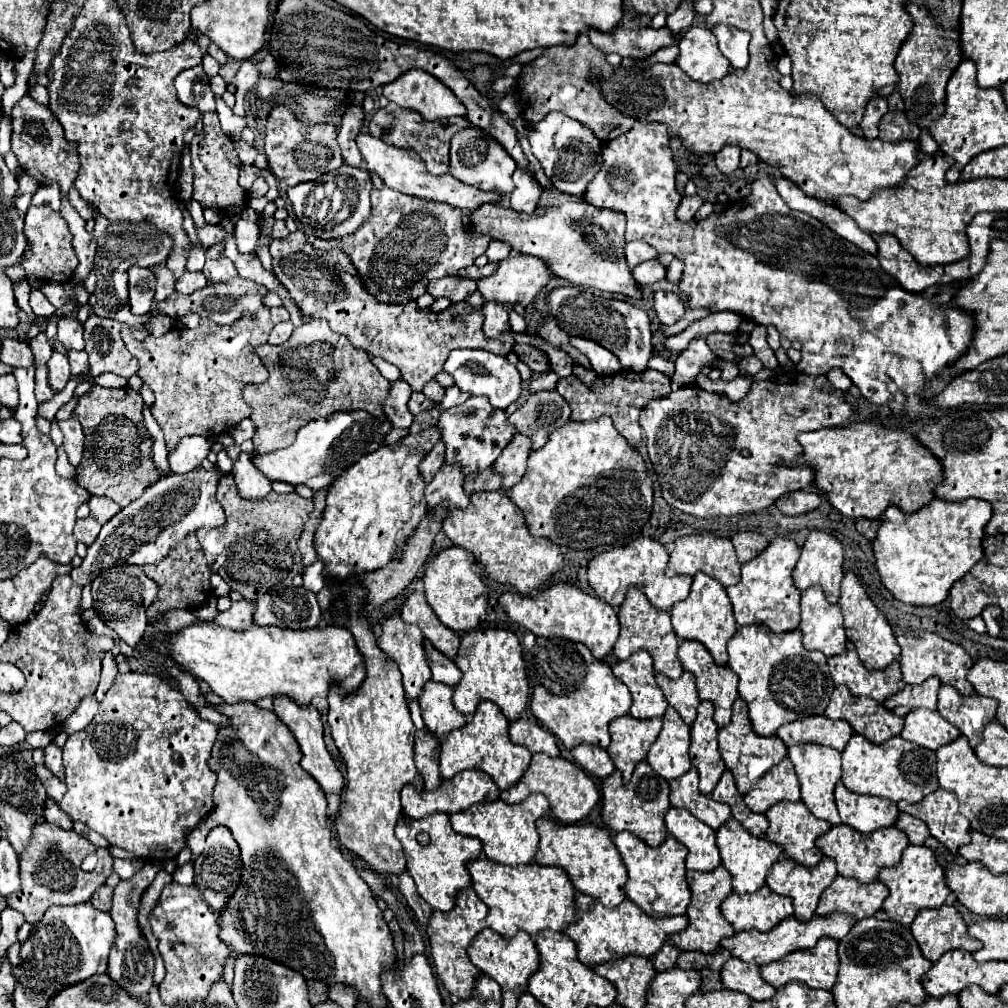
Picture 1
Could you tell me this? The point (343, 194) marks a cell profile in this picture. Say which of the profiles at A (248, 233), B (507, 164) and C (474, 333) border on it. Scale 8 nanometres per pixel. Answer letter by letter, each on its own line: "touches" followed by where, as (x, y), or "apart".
A: apart
B: apart
C: touches (305, 233)

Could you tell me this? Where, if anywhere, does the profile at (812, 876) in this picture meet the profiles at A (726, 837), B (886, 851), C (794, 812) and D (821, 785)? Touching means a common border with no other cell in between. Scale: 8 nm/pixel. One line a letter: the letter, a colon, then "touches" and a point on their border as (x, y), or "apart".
A: touches (771, 867)
B: touches (835, 862)
C: touches (801, 863)
D: apart

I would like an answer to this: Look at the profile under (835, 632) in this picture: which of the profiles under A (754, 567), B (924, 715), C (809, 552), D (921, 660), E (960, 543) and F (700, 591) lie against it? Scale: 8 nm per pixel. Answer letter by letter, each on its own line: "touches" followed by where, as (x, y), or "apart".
A: touches (800, 609)
B: apart
C: touches (823, 592)
D: apart
E: apart
F: apart

